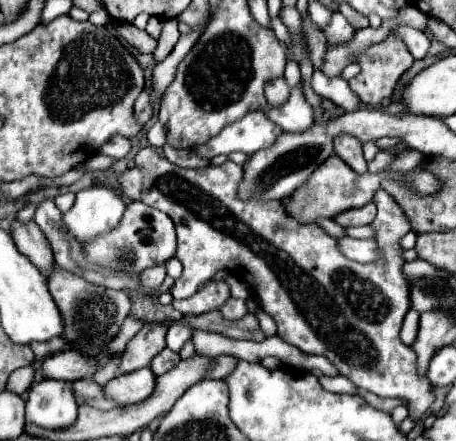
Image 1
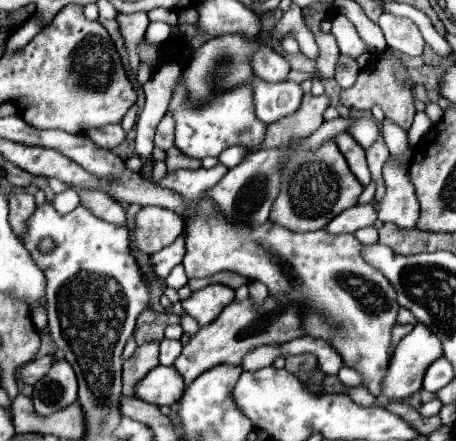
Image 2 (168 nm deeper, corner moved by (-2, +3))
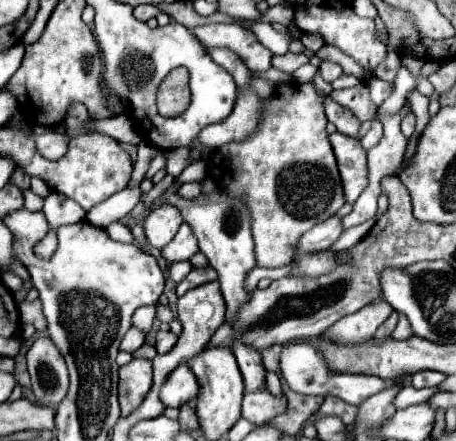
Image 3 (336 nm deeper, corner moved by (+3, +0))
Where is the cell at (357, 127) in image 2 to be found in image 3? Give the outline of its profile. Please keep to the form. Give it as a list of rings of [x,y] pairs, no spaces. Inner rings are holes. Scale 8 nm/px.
[[[325,97],[325,113],[327,113],[327,119],[337,127],[339,133],[343,135],[349,135],[349,137],[355,137],[359,139],[359,129],[361,129],[361,121],[345,107],[341,107],[339,103],[335,103],[331,97]]]

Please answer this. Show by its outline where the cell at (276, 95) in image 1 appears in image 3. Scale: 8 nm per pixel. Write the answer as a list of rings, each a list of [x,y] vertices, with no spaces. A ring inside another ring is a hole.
[[[211,23],[203,27],[193,27],[191,33],[197,37],[197,41],[201,41],[205,49],[231,49],[255,73],[271,69],[273,53],[263,47],[257,37],[241,25]]]

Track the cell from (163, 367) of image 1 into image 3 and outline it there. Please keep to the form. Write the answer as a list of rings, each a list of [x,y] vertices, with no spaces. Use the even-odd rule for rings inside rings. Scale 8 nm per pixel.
[[[159,331],[155,349],[157,349],[157,353],[167,353],[169,349],[175,347],[175,343],[177,343],[177,337],[171,331]]]

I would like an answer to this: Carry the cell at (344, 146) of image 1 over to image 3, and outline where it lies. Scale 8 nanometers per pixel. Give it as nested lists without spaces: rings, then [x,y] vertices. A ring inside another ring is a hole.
[[[338,131],[329,135],[329,141],[333,145],[337,165],[341,171],[345,199],[347,203],[355,203],[361,191],[367,187],[367,153],[361,147],[359,139],[345,137]]]

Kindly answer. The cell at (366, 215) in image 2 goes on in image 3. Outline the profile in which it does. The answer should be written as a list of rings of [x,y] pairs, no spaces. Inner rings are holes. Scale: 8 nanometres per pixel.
[[[331,217],[331,219],[325,219],[323,223],[315,225],[311,231],[307,231],[301,241],[299,241],[299,251],[323,251],[323,249],[329,249],[343,233],[343,227],[341,227],[341,217]]]

